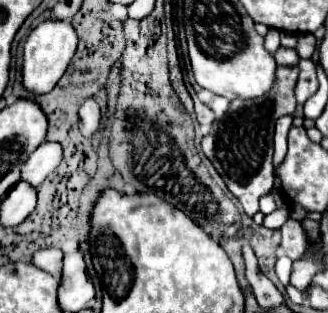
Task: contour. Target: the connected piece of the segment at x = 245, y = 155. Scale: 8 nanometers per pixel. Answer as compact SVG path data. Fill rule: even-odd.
M279 66L277 82L269 94L255 100L233 100L223 122L215 120L209 136L201 140L205 156L213 162L229 192L241 202L243 210L253 216L259 210L259 196L273 188L273 136L269 136L269 118L275 122L279 116L295 112L295 84L297 66Z

